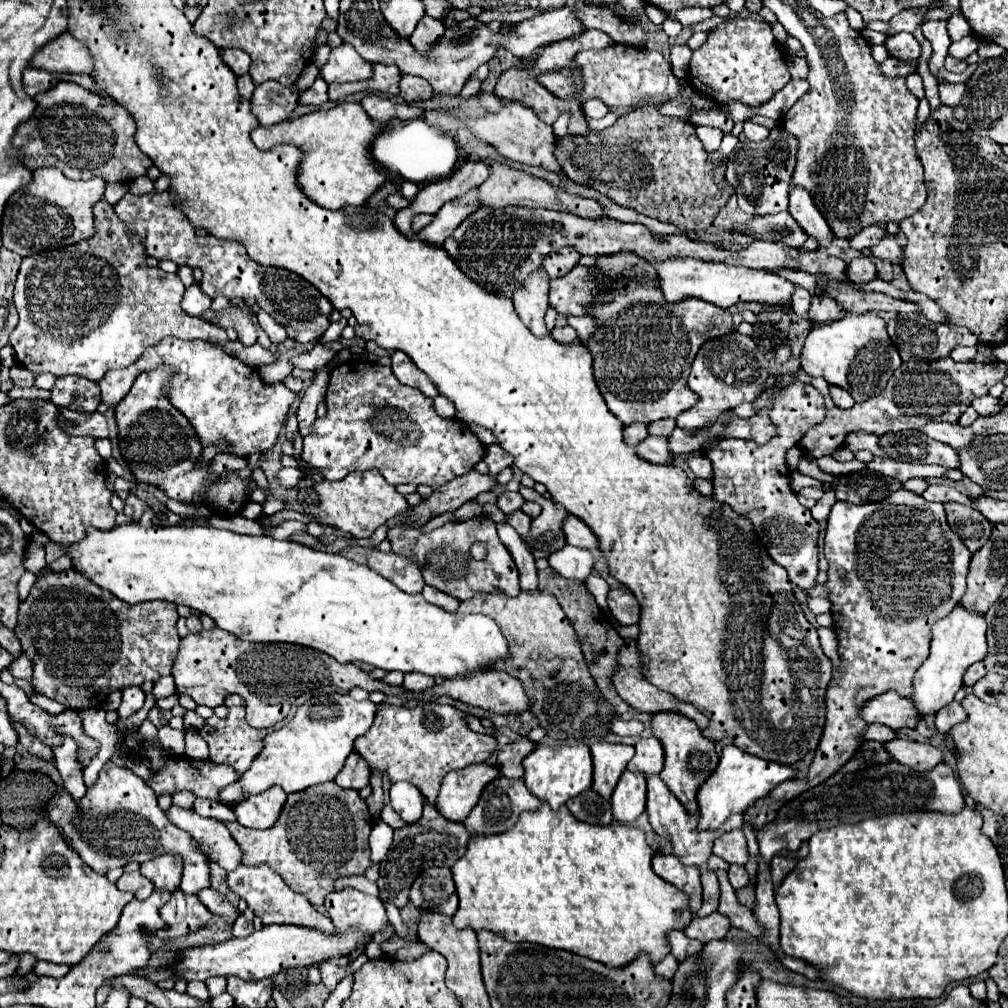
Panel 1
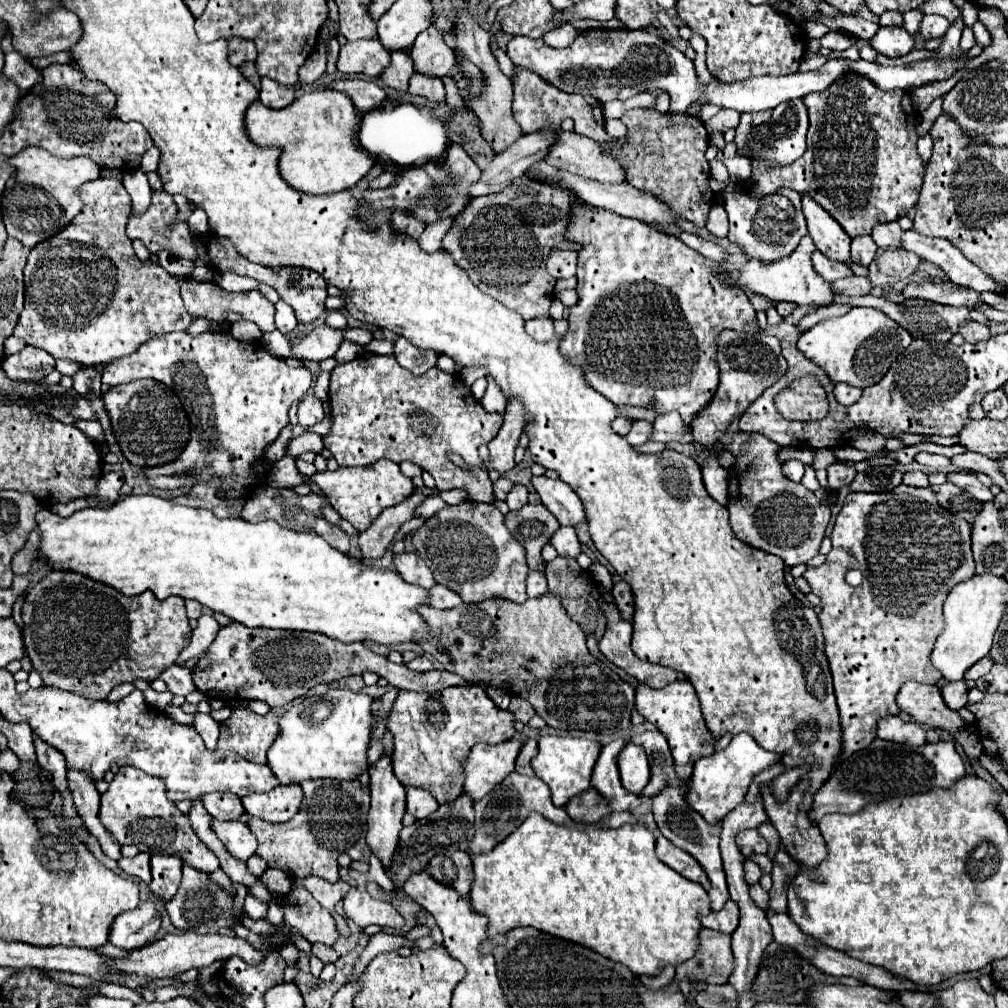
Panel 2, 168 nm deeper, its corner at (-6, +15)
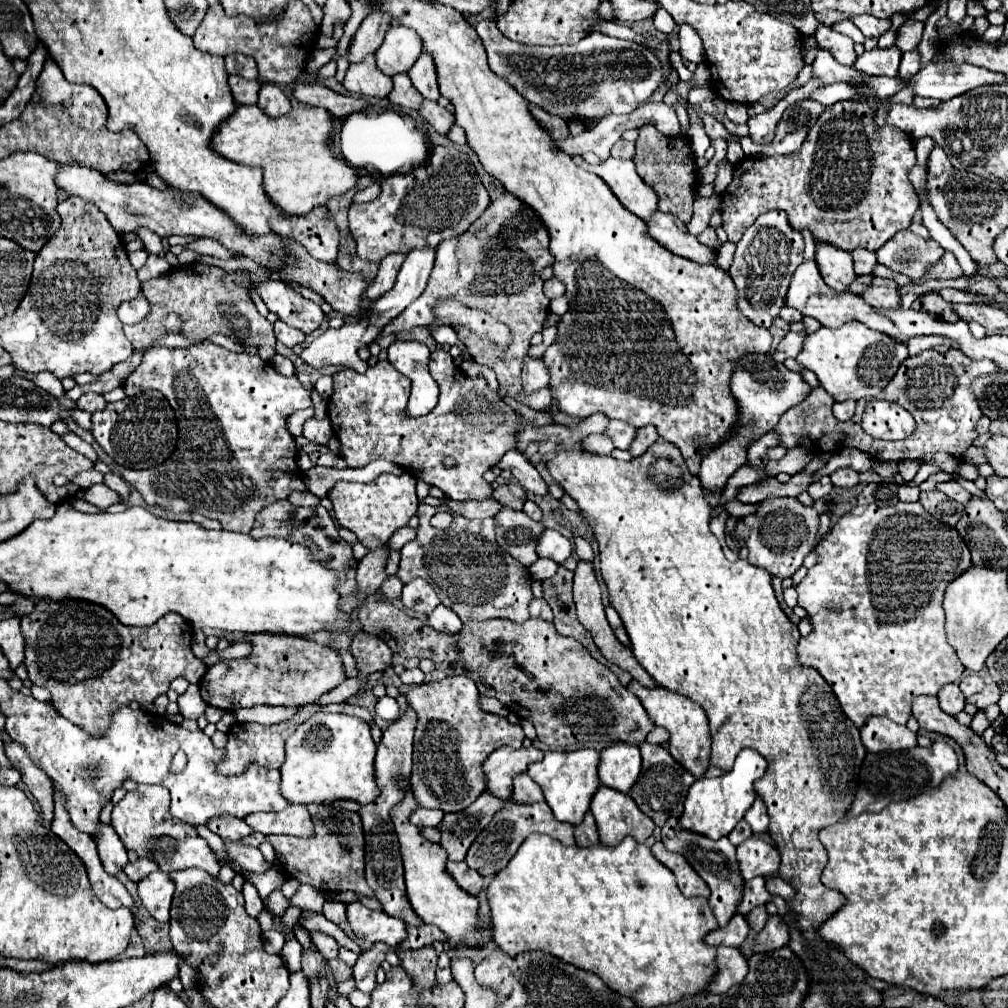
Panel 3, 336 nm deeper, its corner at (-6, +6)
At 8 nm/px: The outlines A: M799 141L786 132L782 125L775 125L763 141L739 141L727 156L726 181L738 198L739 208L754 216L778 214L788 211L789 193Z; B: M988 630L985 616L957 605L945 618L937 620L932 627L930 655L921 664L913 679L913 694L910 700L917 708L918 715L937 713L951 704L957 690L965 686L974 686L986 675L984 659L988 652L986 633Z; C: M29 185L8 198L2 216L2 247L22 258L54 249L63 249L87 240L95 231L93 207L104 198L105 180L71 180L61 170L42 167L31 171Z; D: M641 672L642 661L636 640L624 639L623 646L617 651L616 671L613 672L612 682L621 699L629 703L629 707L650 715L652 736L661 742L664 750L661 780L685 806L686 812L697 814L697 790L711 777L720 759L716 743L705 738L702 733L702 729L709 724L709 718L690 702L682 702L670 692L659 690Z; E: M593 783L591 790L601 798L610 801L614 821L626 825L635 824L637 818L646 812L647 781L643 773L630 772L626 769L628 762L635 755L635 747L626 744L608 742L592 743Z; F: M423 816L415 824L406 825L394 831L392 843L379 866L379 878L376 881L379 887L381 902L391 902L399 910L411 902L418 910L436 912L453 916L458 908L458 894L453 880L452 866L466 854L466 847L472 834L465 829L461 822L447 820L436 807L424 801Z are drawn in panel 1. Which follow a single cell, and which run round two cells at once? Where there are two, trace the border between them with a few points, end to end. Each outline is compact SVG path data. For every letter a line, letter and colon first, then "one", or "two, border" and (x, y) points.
A: one
B: two, border (983, 661), (976, 661), (964, 672), (962, 679), (964, 684)
C: one
D: two, border (650, 716), (658, 711), (676, 711), (679, 714), (686, 715), (701, 729)
E: two, border (625, 768), (616, 781), (610, 800)
F: two, border (450, 868), (447, 866), (431, 866), (426, 868), (412, 882), (408, 892), (410, 901)

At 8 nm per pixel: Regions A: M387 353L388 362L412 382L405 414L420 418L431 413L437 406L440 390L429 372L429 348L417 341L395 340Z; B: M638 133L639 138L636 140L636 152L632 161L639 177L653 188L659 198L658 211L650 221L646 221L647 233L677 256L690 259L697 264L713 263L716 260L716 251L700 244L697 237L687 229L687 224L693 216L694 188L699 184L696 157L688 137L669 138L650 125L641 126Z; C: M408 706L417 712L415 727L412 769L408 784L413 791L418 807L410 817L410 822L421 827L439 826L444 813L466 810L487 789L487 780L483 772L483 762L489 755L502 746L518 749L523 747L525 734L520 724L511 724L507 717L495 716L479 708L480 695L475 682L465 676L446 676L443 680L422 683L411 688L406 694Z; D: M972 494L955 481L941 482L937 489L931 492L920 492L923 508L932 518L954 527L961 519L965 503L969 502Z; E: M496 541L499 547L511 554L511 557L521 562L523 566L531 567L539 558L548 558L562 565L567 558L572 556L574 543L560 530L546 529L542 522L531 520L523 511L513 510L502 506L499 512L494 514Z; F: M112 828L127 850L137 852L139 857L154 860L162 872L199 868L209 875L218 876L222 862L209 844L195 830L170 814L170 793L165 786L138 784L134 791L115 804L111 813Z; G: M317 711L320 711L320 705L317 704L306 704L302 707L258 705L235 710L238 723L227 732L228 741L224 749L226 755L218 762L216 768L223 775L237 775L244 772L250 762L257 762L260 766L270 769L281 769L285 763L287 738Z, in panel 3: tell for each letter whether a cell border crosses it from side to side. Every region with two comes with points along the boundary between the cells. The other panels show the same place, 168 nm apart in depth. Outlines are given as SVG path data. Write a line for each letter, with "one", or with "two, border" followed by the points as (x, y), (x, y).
A: one
B: two, border (658, 211), (672, 213), (686, 225)
C: two, border (418, 807), (438, 808), (443, 813)
D: two, border (936, 490), (941, 491), (963, 505)
E: two, border (545, 529), (535, 539), (534, 550), (539, 557)
F: one
G: two, border (300, 707), (295, 714), (279, 723), (261, 724), (249, 721), (238, 723)

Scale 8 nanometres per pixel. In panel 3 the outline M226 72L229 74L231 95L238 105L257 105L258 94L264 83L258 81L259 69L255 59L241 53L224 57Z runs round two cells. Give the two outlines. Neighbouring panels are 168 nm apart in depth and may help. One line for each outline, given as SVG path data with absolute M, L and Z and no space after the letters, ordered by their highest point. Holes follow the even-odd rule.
M233 53L226 55L224 62L227 74L242 76L246 80L258 79L259 69L254 58L241 53Z
M230 75L228 79L231 95L238 105L257 105L258 94L264 83L256 80L246 80L242 76Z

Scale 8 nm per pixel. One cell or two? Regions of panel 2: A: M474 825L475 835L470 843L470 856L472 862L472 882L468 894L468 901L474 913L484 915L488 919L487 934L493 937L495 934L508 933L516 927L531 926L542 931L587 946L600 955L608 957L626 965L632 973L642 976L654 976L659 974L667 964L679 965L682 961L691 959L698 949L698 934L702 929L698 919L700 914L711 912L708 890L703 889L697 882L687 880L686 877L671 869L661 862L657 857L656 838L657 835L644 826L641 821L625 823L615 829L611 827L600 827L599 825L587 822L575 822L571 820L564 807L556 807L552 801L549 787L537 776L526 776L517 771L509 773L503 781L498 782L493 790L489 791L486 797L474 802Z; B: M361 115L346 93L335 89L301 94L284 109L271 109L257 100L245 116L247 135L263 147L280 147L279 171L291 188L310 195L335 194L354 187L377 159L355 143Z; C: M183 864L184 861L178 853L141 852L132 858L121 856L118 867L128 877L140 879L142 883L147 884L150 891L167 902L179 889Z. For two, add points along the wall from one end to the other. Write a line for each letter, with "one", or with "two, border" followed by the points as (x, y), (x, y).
A: two, border (575, 822), (570, 825), (554, 822), (540, 812), (532, 811), (491, 848), (470, 853)
B: one
C: two, border (150, 854), (151, 879), (147, 885)

